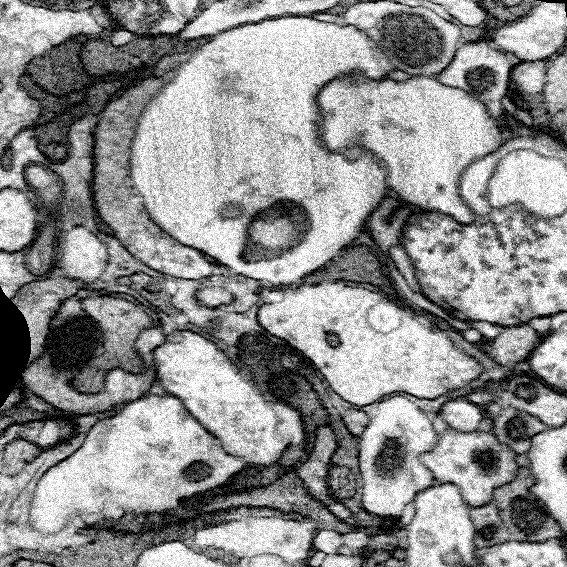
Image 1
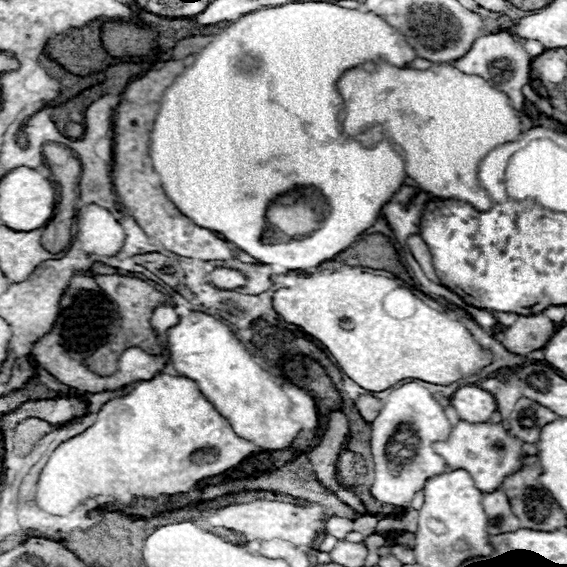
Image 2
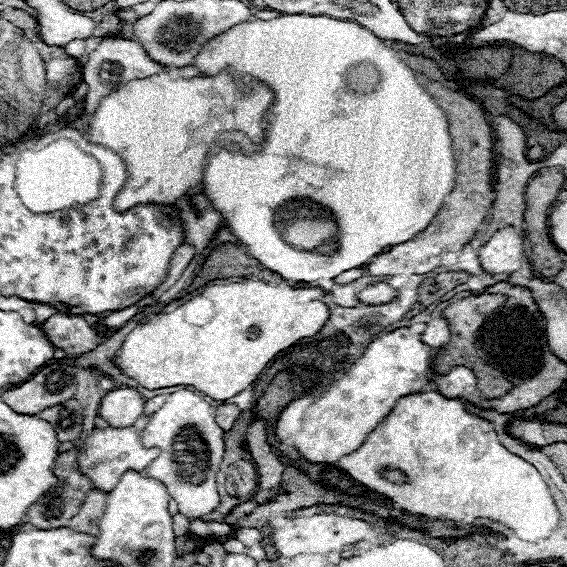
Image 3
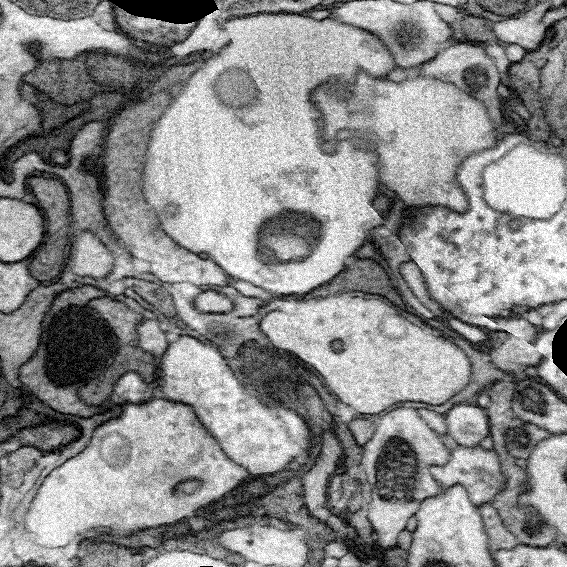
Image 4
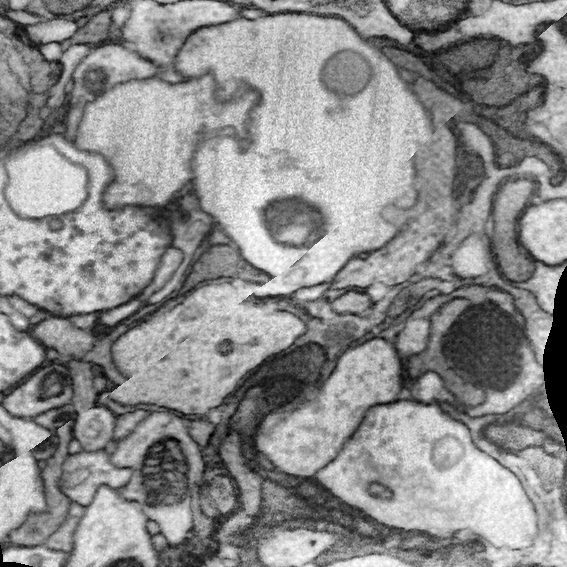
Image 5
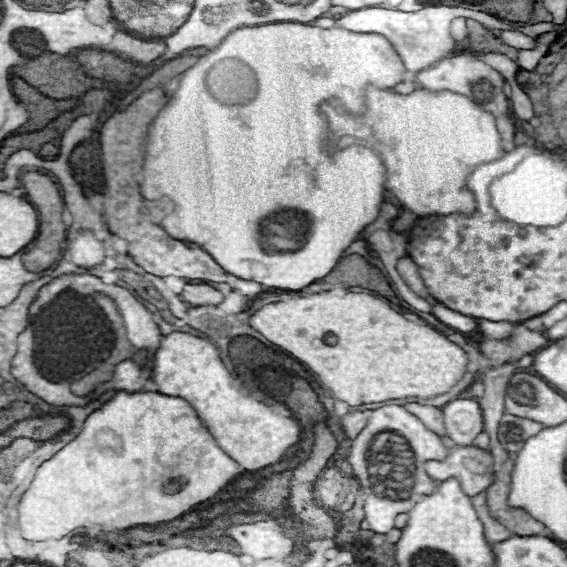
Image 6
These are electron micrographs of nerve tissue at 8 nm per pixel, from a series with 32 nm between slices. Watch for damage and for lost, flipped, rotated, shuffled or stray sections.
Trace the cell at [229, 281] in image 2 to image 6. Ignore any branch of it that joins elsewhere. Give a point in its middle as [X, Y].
[195, 295]

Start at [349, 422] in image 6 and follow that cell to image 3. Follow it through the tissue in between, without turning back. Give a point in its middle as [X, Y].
[225, 416]

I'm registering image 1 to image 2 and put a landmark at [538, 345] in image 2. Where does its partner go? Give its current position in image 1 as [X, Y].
[524, 356]

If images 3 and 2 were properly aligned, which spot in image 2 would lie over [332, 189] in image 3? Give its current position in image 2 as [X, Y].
[274, 176]

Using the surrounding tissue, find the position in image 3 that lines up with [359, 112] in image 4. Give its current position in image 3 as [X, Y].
[225, 112]

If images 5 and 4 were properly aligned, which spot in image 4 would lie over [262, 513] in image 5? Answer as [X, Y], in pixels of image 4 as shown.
[299, 512]

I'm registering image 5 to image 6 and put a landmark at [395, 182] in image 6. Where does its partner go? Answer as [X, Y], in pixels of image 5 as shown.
[182, 174]

